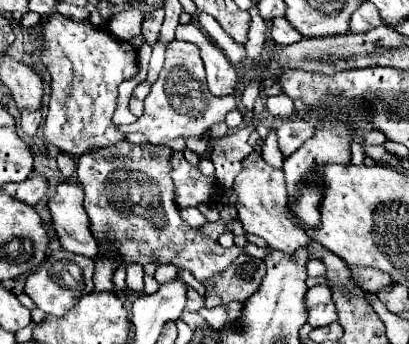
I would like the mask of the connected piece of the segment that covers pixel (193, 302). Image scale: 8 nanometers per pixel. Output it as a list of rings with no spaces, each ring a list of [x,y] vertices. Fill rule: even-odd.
[[[188,286],[188,290],[186,290],[186,298],[188,298],[188,302],[186,302],[186,310],[188,310],[188,312],[200,310],[202,304],[204,304],[204,298],[202,298],[192,286]]]

